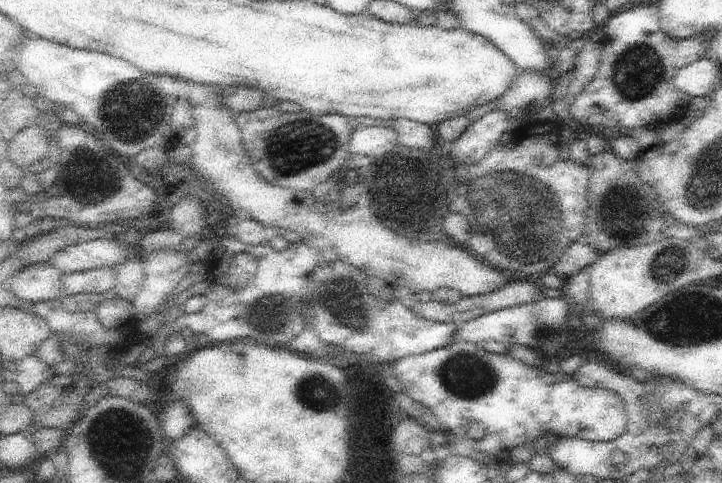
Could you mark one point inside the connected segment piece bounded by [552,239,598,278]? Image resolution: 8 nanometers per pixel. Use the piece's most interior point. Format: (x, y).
(577, 256)

